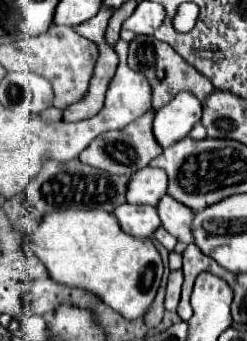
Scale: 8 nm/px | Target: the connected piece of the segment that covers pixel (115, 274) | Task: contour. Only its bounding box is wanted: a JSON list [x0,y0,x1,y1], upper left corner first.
[28,208,162,320]

